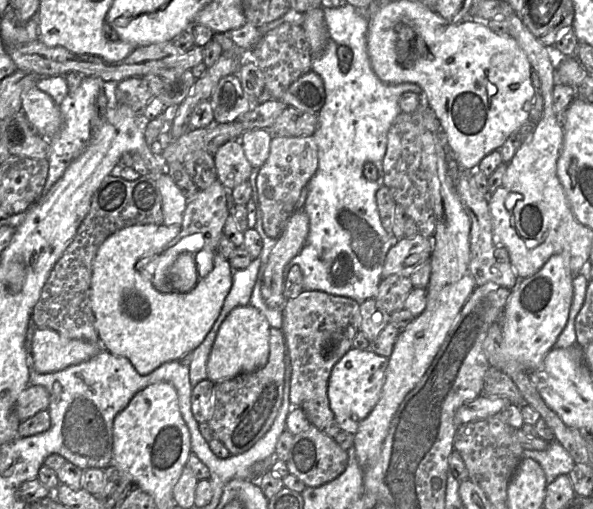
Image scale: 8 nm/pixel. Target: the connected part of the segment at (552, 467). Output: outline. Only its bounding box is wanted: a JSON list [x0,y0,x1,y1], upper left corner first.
[524,440,576,484]

